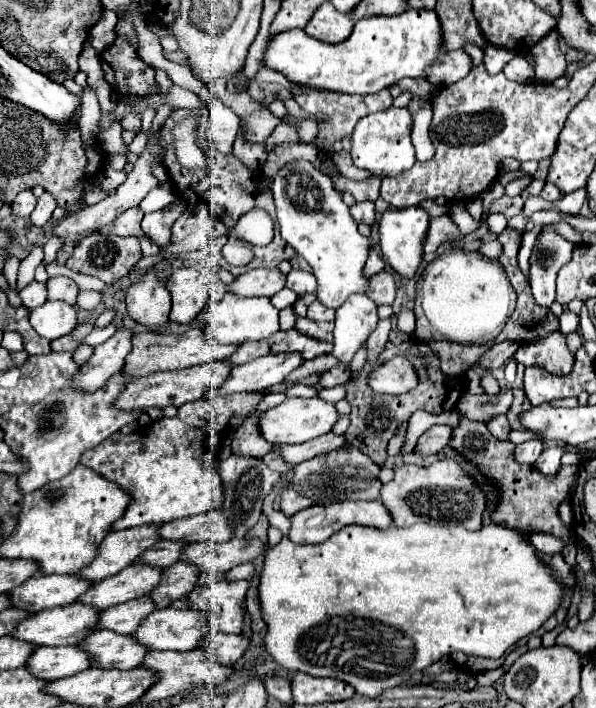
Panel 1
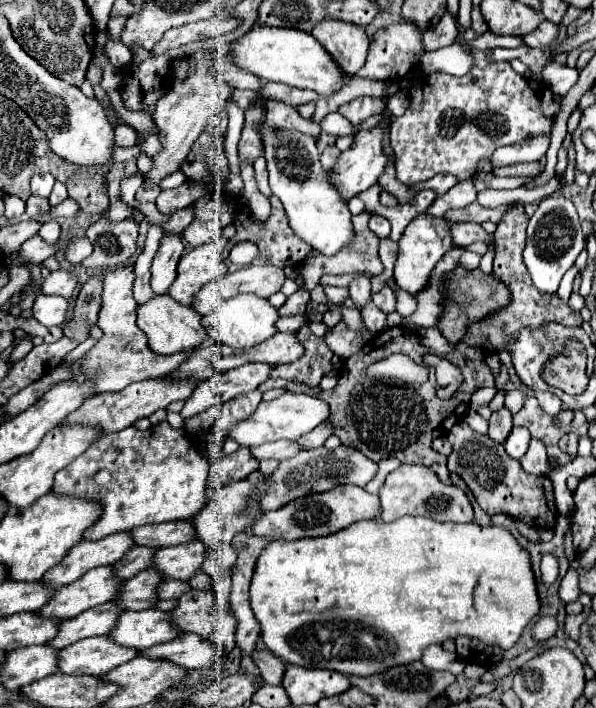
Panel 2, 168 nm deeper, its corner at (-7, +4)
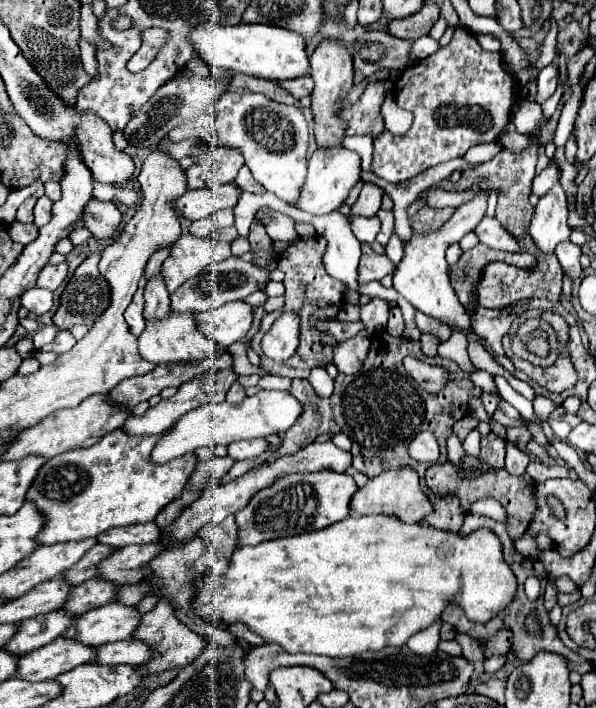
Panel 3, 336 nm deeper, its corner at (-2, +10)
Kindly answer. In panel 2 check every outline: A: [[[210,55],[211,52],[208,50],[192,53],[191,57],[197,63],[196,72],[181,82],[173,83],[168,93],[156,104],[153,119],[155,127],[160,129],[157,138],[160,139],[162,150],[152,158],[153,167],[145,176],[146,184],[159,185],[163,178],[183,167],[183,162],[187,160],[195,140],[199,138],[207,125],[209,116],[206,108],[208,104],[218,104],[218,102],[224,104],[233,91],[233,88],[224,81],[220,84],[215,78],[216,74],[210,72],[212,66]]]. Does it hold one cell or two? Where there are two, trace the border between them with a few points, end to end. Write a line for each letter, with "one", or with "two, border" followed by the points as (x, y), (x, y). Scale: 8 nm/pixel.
A: one

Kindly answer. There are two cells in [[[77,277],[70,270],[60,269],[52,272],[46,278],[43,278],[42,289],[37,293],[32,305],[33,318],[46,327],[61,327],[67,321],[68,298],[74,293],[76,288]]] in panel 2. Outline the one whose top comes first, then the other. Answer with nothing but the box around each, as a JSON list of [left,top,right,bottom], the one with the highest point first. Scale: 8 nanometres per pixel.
[[41,269,77,298],[32,293,68,327]]

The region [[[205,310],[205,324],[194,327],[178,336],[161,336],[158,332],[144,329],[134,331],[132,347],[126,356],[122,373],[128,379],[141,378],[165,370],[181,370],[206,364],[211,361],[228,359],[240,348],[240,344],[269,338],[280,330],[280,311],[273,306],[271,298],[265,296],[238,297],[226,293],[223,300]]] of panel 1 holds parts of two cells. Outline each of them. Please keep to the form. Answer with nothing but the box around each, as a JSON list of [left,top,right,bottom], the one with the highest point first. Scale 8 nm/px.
[[203,293,280,345],[122,327,240,379]]

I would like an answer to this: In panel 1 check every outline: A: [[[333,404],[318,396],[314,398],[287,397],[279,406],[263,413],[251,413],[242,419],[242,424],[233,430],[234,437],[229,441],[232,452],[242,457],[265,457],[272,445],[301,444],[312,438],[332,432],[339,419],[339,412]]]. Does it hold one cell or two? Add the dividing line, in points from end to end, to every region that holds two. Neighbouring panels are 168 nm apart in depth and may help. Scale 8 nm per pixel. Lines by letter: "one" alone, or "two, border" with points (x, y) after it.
A: two, border (261, 414), (257, 419), (257, 427), (261, 435), (271, 445)

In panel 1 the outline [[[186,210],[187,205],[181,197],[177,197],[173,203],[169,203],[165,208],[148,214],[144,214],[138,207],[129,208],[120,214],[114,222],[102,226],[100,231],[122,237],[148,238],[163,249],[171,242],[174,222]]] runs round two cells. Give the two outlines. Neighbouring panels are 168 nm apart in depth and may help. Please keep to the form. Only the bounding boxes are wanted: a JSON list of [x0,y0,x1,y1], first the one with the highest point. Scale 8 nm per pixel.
[[142,197,187,248],[100,207,149,239]]

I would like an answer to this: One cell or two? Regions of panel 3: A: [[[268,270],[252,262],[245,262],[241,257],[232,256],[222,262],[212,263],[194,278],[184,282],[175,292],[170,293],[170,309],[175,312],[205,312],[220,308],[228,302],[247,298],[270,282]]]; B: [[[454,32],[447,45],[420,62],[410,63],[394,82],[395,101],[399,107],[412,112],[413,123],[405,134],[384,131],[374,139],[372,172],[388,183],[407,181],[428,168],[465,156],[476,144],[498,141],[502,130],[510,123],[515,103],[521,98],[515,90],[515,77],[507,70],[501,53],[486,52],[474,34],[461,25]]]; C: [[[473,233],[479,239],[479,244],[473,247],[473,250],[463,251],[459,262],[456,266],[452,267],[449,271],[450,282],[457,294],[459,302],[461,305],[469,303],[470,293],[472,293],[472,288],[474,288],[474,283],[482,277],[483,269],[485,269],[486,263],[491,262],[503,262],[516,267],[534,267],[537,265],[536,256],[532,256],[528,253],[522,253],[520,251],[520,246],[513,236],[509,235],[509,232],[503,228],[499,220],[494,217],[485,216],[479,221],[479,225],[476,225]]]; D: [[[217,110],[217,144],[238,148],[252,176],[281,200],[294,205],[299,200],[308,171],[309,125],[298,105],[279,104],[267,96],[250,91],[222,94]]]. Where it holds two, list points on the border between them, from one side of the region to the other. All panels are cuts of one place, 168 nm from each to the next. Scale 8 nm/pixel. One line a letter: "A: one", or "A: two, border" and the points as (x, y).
A: one
B: one
C: two, border (480, 243), (482, 242), (494, 249), (519, 251)
D: one

